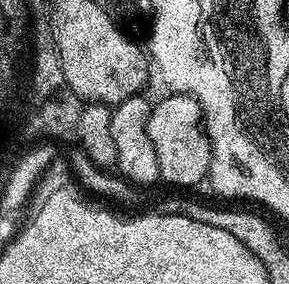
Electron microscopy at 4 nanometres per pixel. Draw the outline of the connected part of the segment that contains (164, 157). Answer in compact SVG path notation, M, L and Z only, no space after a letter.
M169 92L160 102L152 105L148 116L148 134L150 143L154 143L154 155L158 155L158 171L160 181L169 181L172 185L196 185L207 178L208 168L212 162L212 144L208 141L208 134L204 132L200 105L186 93Z

